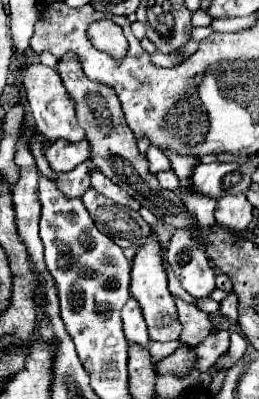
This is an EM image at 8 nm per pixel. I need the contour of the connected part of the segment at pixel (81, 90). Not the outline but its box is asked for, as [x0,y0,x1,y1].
[58,54,194,228]

